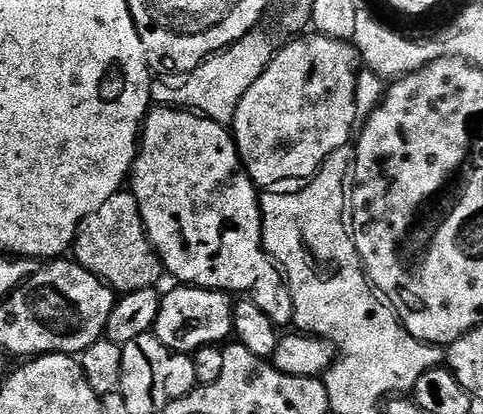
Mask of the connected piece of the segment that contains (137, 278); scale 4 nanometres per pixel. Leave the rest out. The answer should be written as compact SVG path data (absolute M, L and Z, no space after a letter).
M126 188L108 196L96 212L88 215L78 229L72 254L85 270L107 282L119 295L157 287L157 282L164 278L162 259L146 234L140 204L134 193Z

